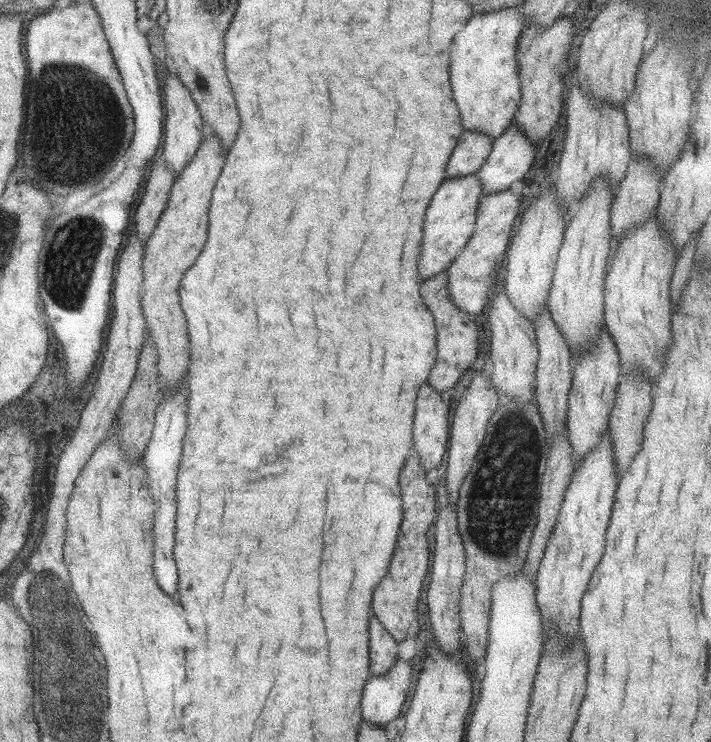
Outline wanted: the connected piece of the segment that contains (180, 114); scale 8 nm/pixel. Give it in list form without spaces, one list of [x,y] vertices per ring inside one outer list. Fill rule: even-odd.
[[[166,69],[162,78],[164,79],[164,107],[166,108],[165,141],[162,154],[177,178],[178,174],[189,166],[189,162],[193,162],[193,158],[197,156],[197,152],[203,146],[206,139],[207,122],[189,87],[178,74],[175,76],[173,72]]]

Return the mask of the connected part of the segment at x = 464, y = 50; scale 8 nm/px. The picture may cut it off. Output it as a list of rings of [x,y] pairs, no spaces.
[[[519,7],[501,8],[469,18],[469,26],[457,36],[453,90],[460,106],[463,130],[483,133],[495,140],[513,123],[522,93],[517,50],[523,28],[524,14]]]

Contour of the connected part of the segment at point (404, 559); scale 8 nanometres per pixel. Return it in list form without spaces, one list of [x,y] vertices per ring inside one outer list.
[[[415,450],[409,454],[405,474],[401,474],[401,486],[405,486],[402,531],[392,558],[391,572],[376,588],[373,601],[374,615],[381,620],[381,624],[397,642],[417,638],[419,634],[417,606],[427,574],[431,570],[431,550],[427,532],[434,531],[433,522],[437,518],[437,488],[427,480],[427,471],[422,464],[421,455]]]

